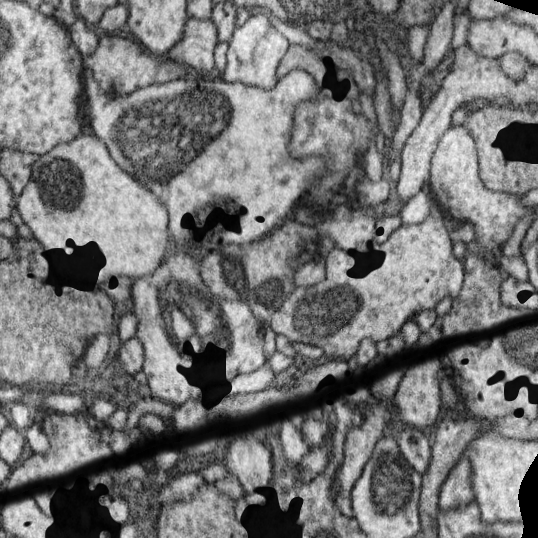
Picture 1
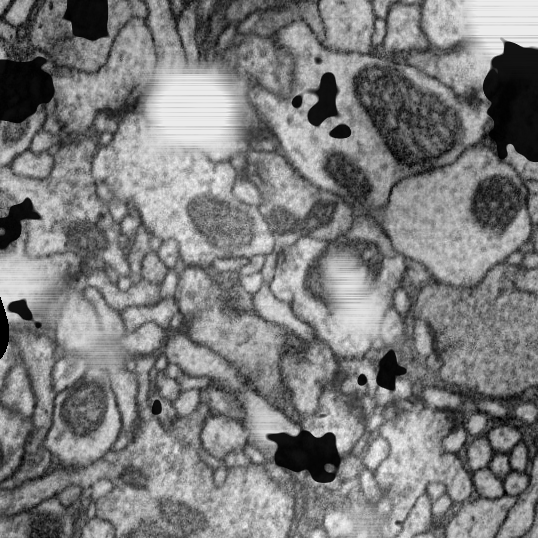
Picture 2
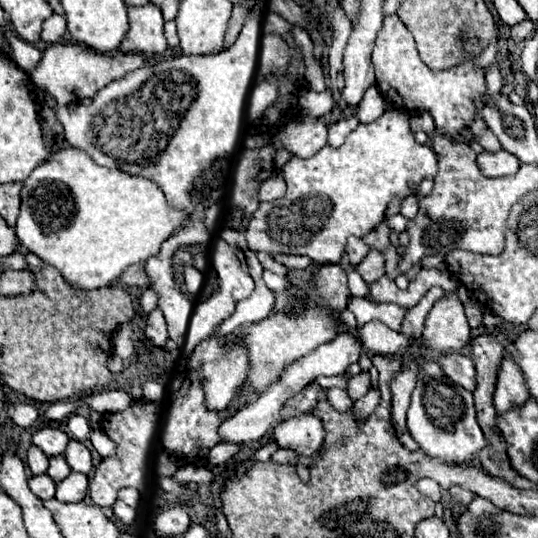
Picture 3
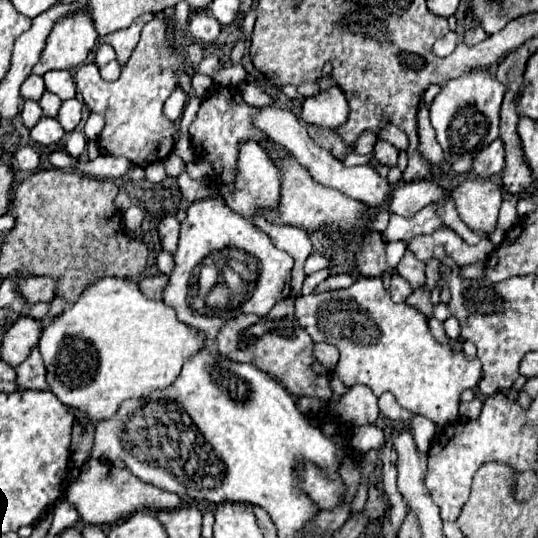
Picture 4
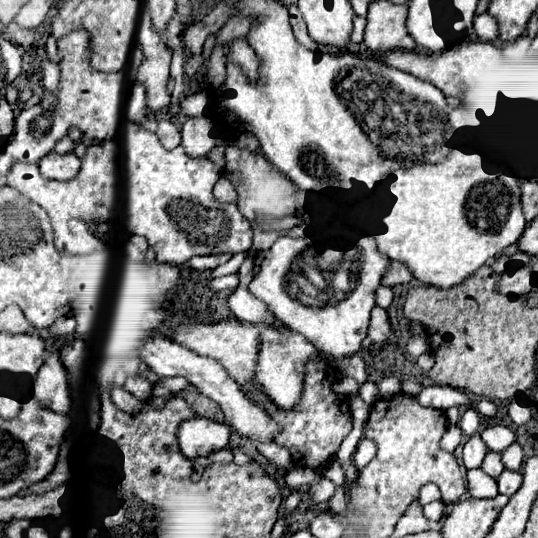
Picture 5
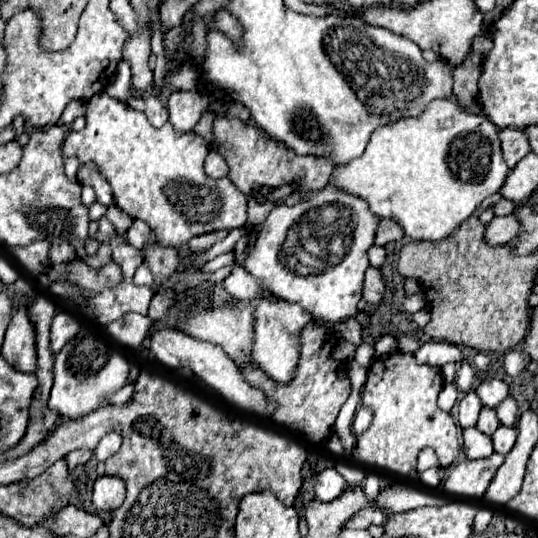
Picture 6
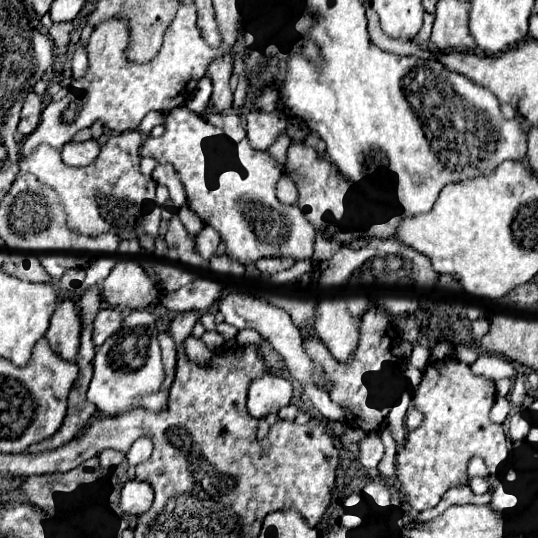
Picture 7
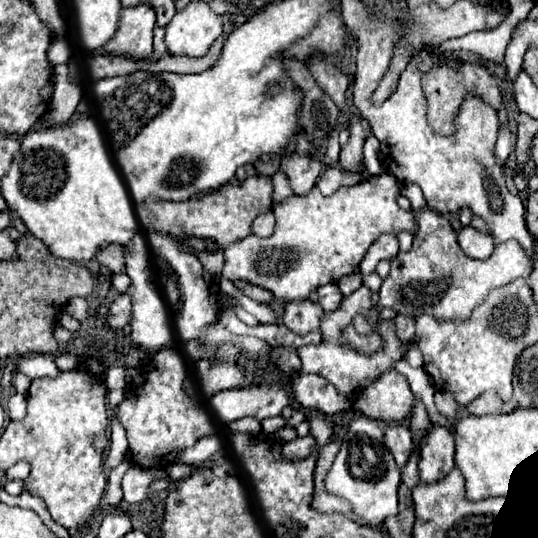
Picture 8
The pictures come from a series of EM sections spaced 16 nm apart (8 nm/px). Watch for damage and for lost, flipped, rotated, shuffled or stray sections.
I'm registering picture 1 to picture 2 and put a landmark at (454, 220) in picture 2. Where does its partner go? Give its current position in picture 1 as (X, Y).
(96, 217)

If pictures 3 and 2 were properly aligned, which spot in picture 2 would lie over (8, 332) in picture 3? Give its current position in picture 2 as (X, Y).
(536, 331)

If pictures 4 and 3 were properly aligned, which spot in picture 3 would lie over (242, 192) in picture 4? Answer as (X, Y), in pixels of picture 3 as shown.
(210, 359)

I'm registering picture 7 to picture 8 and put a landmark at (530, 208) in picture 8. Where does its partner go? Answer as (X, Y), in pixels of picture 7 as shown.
(37, 110)

